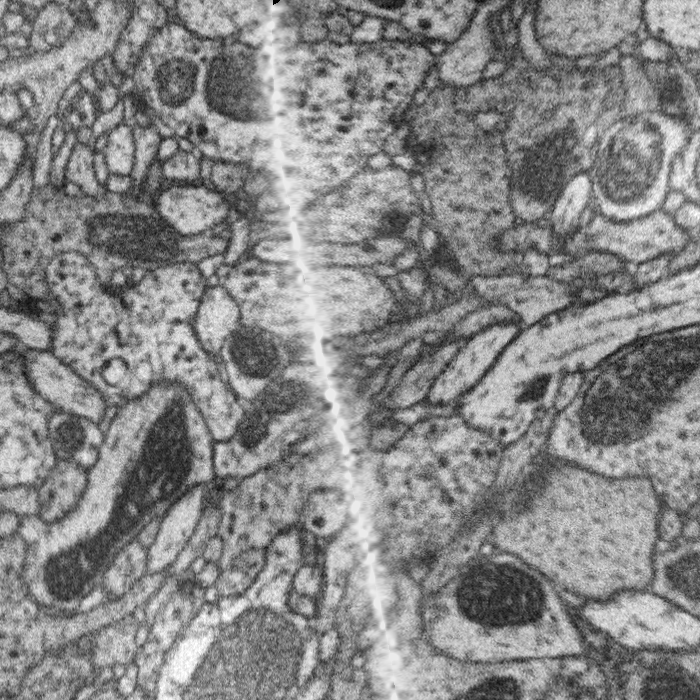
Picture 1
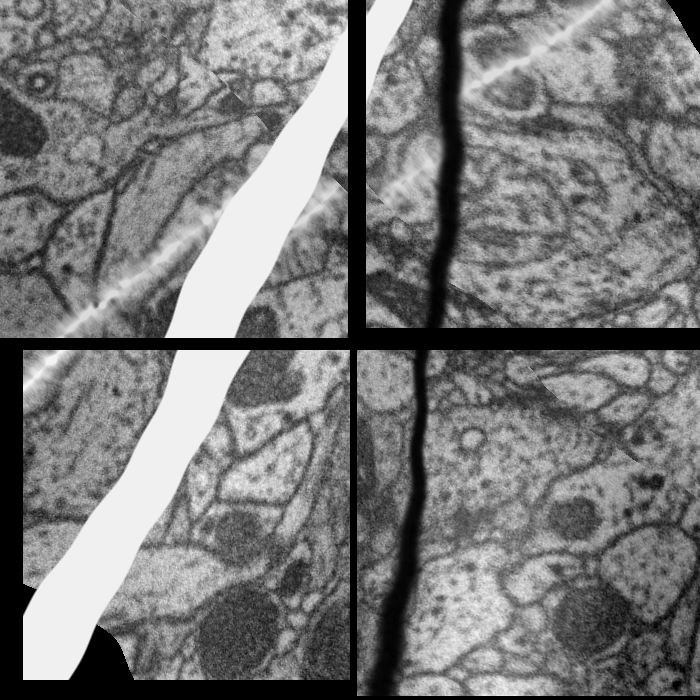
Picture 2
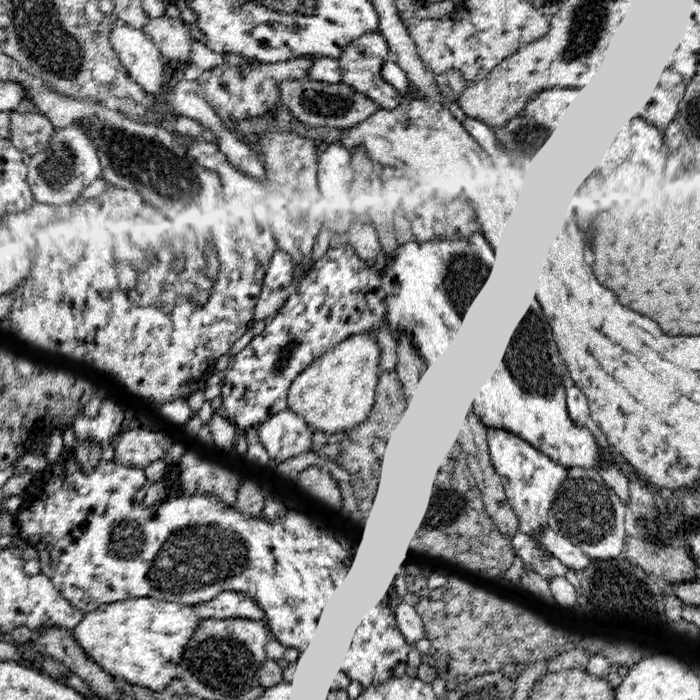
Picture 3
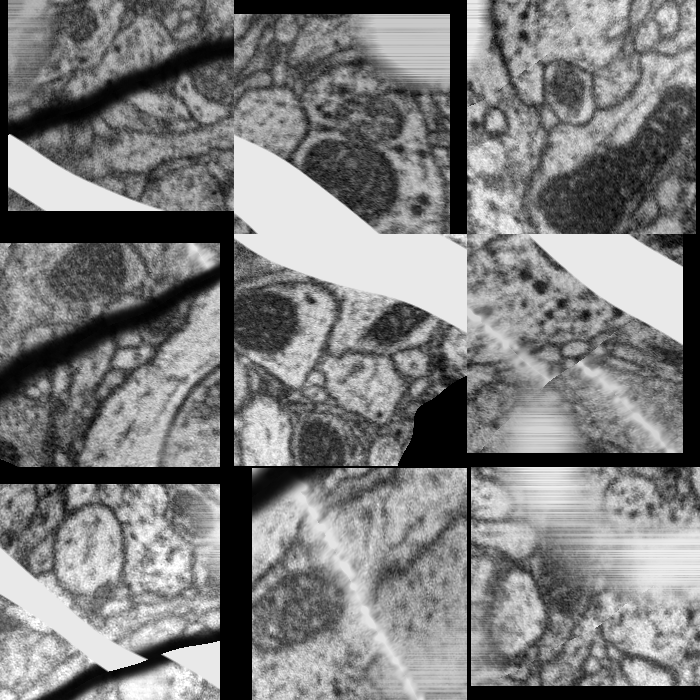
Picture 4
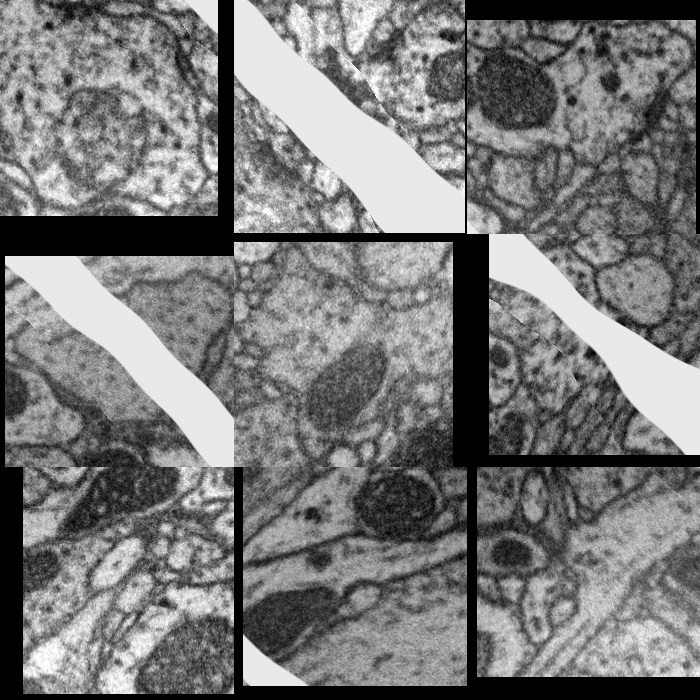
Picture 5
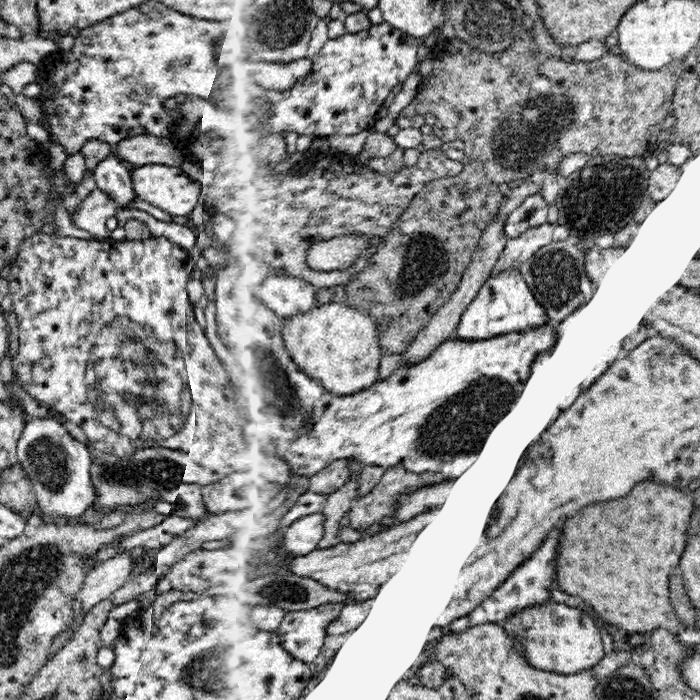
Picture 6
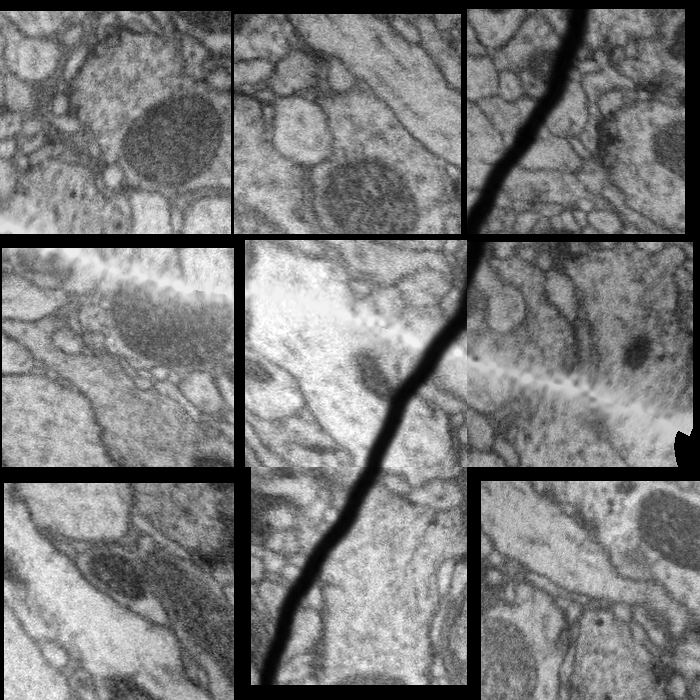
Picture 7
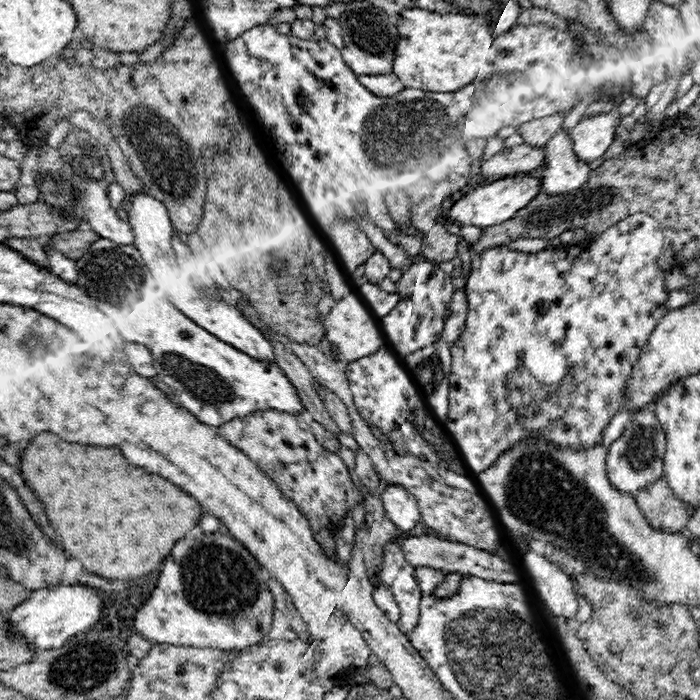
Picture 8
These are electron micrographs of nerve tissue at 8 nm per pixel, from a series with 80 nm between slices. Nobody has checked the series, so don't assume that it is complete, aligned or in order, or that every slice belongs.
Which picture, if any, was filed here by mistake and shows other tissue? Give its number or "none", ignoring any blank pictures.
7

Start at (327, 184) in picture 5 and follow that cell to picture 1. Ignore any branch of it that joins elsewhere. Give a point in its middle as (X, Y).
(118, 153)

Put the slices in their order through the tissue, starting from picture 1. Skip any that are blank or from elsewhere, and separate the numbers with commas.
1, 4, 8, 5, 3, 6, 2

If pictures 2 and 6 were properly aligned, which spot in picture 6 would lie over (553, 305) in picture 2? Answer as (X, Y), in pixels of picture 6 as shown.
(148, 266)

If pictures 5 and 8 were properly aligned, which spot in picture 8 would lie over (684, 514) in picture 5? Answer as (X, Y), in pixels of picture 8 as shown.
(221, 497)

